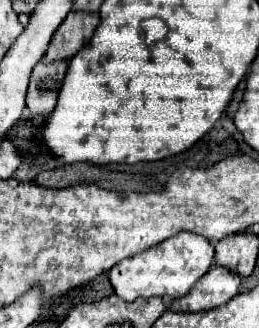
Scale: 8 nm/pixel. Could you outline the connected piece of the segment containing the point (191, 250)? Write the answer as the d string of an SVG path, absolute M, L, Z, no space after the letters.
M181 231L167 241L141 251L133 257L119 261L109 271L109 281L115 293L125 301L135 301L137 297L169 297L179 299L191 291L191 287L211 269L213 265L213 245L203 239L203 235L195 235L193 231Z

